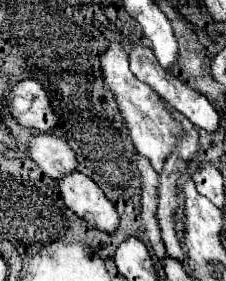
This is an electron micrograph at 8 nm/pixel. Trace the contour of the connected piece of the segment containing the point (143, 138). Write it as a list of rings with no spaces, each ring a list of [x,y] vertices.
[[[120,42],[108,44],[108,48],[100,56],[100,68],[102,68],[104,86],[114,94],[116,104],[118,104],[120,114],[122,114],[122,120],[124,120],[130,136],[132,136],[134,146],[138,148],[138,152],[142,156],[146,156],[152,162],[152,168],[156,172],[160,172],[164,158],[172,152],[172,146],[182,136],[180,124],[170,118],[170,114],[166,112],[166,108],[158,100],[158,94],[148,84],[144,84],[142,80],[138,80],[134,76],[134,72],[130,70],[130,64],[128,64],[128,54],[120,46]]]

